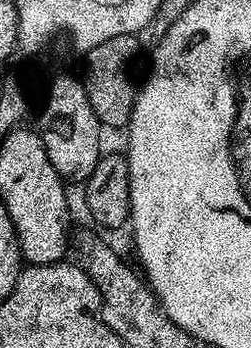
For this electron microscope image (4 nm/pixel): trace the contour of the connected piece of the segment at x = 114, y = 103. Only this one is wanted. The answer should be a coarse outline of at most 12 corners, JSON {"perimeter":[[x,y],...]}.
{"perimeter":[[139,35],[86,53],[82,83],[105,129],[127,129]]}

